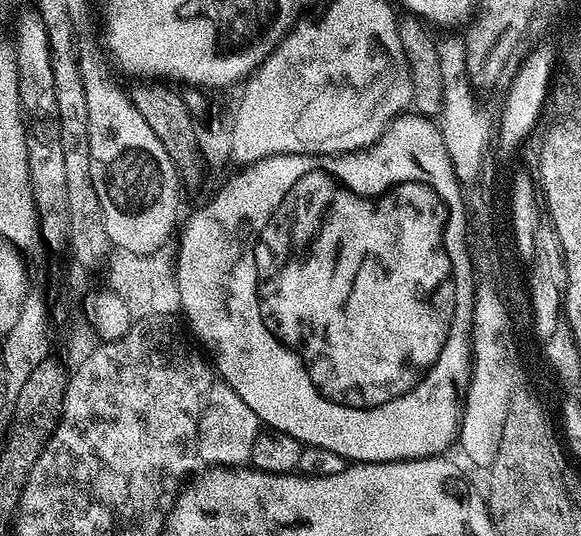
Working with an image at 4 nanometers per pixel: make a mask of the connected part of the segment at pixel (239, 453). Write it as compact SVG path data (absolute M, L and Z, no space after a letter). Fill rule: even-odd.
M213 382L210 390L206 394L204 409L200 415L200 425L198 426L198 457L205 460L205 465L217 468L239 468L247 465L252 458L254 450L254 438L258 438L262 431L262 422L238 398L236 391L223 382Z

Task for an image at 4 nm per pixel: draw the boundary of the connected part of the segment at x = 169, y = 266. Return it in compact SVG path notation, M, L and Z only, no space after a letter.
M113 245L106 261L107 268L107 281L123 296L134 322L152 316L177 315L181 311L181 295L178 294L175 273L175 249L171 245L138 255L126 246Z

